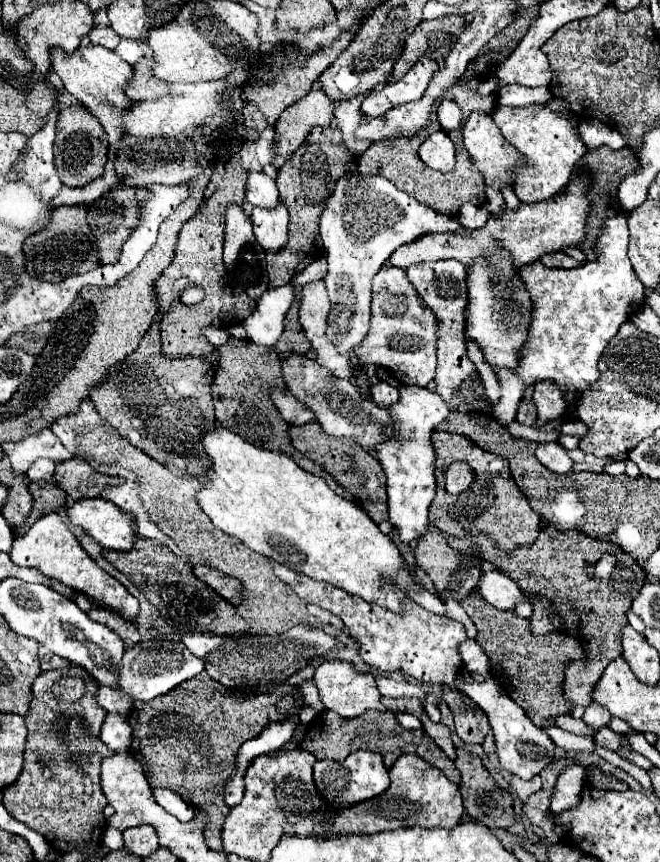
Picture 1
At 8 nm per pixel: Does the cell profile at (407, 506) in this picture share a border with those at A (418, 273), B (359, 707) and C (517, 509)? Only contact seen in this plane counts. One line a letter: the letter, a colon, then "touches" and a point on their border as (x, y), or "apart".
A: touches (441, 399)
B: apart
C: touches (434, 477)

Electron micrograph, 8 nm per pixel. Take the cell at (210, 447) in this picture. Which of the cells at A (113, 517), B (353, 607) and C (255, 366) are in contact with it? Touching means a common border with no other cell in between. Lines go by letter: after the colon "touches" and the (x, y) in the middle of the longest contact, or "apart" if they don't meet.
A: apart
B: touches (340, 588)
C: touches (245, 439)

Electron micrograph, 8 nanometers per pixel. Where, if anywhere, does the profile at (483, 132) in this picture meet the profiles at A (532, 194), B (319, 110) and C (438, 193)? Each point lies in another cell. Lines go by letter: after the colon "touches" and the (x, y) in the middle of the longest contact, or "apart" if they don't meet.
A: touches (511, 146)
B: apart
C: touches (470, 156)

